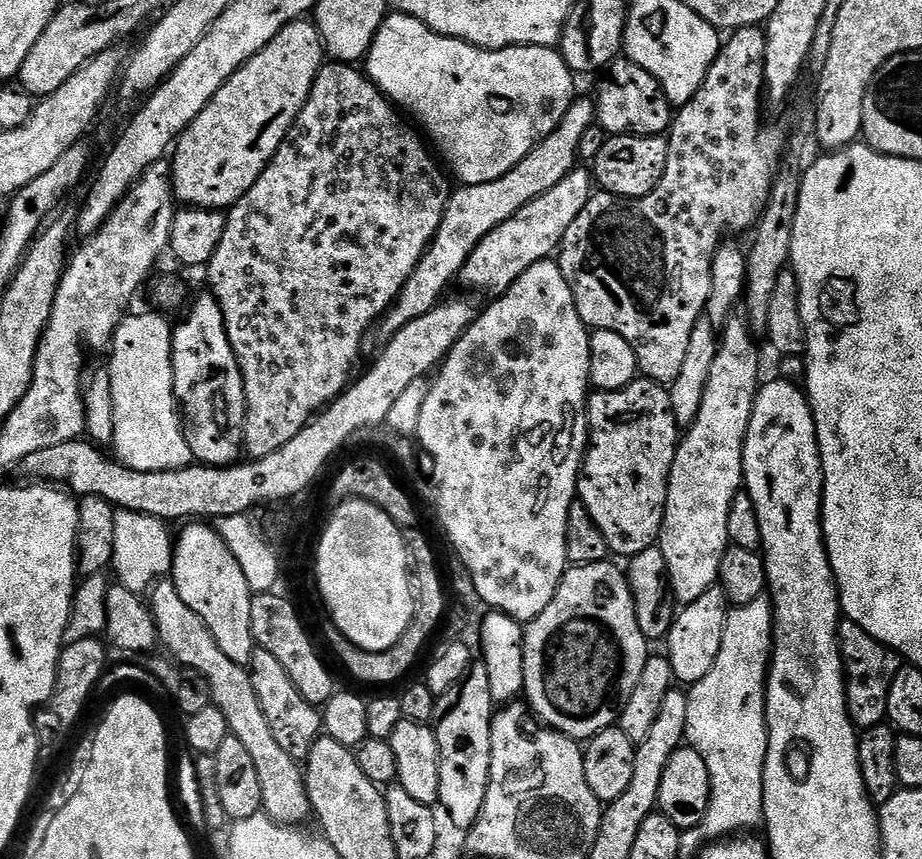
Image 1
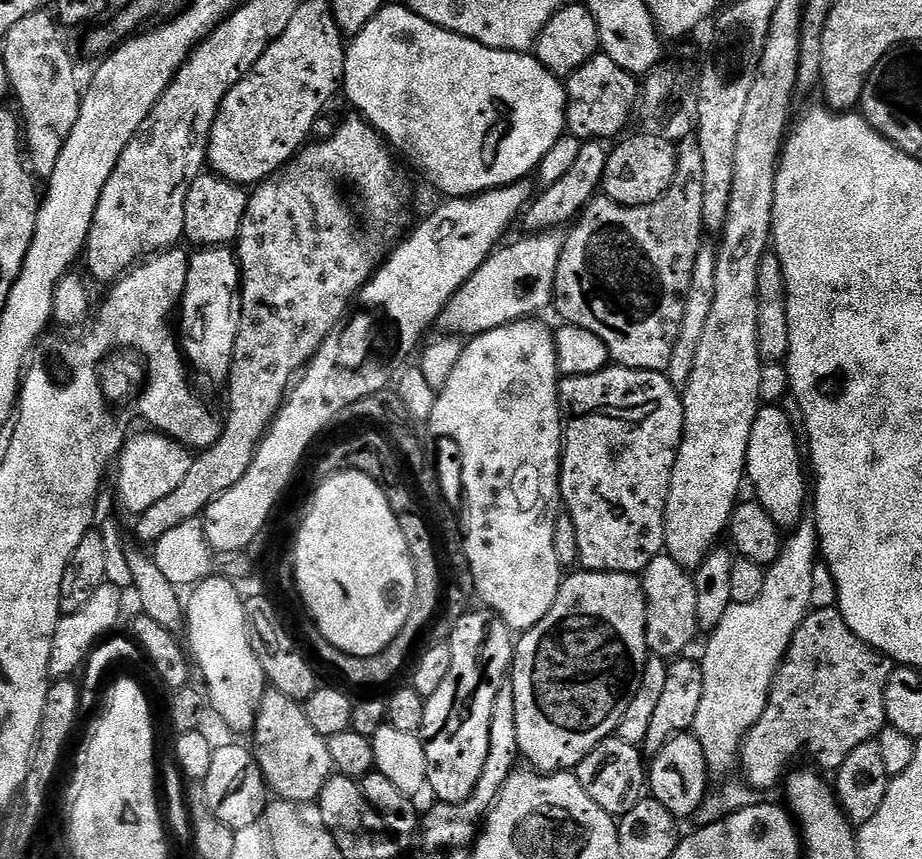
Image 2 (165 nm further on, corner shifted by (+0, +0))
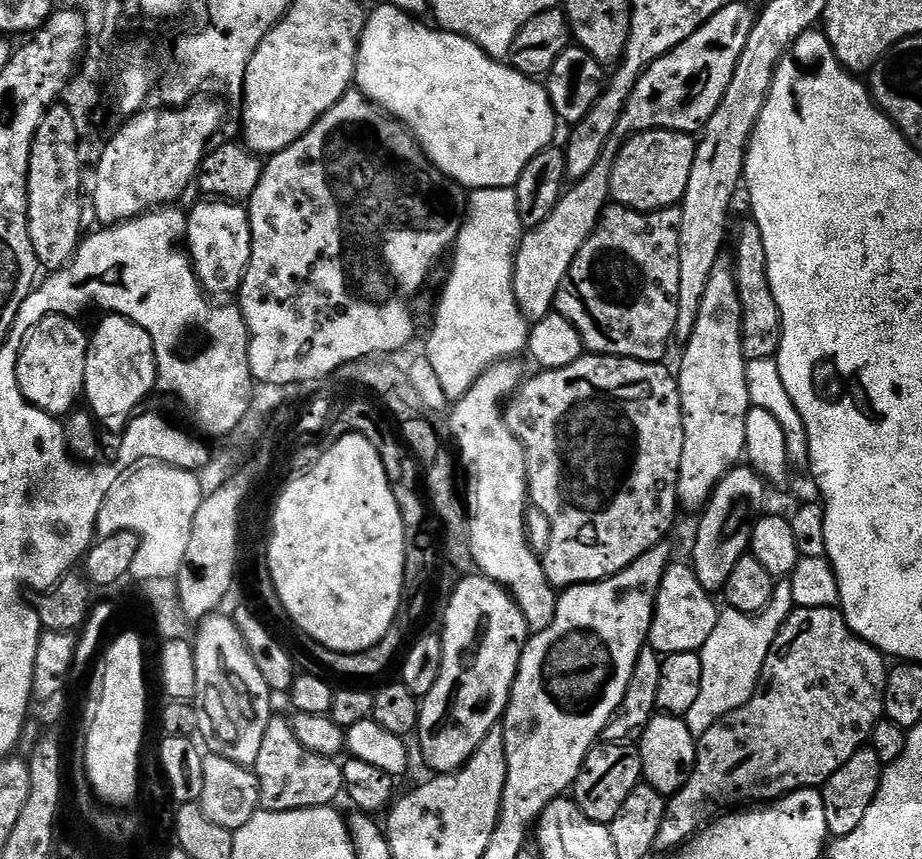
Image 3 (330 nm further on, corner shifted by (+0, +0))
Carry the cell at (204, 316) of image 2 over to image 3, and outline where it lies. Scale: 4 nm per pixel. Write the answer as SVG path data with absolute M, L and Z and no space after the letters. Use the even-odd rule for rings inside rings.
M204 198L201 201L201 204L194 205L192 213L189 211L186 216L186 251L192 261L192 268L196 271L205 293L239 293L252 249L248 209L240 202L221 202L211 198Z

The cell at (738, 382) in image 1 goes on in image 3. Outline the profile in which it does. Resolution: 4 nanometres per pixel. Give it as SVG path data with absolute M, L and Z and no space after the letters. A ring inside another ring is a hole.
M721 254L710 270L710 282L706 282L706 294L702 294L702 306L696 315L694 330L683 345L684 357L678 368L680 401L684 415L684 445L682 446L682 466L678 474L678 504L693 514L699 513L718 482L745 459L744 451L746 418L751 405L747 392L747 363L742 354L740 338L739 300L737 298L736 274L733 259Z

